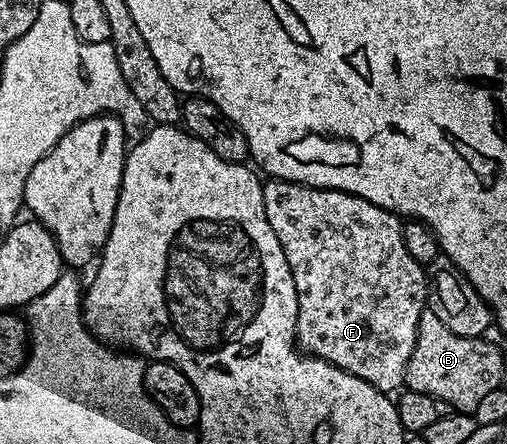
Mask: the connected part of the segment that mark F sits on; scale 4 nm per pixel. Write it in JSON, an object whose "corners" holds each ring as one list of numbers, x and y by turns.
{"corners":[[272,178,264,182,264,191,262,192,262,200,264,201,264,211,266,212,266,220,270,224,270,228,274,228,274,236,278,236,278,244,282,244,282,252,286,256,286,260,290,264,290,272,294,276,294,288,298,296,298,324,296,325,296,345,303,353,313,357,326,360,331,366,342,368,346,372,350,372,354,376,358,376,362,380,366,380,374,388,378,388,383,394,391,395,392,390,399,391,405,385,404,377,406,376,406,364,410,360,410,352,414,352,414,340,418,332,418,320,422,316,422,312,428,305,428,276,425,267,418,264,418,260,414,260,414,256,410,256,410,252,406,252,406,244,402,241,402,219,398,214,392,214,386,208,378,208,378,204,370,204,370,200,362,200,353,194,347,194,341,190,319,190,316,186,304,186,300,182,284,182,280,178]]}

